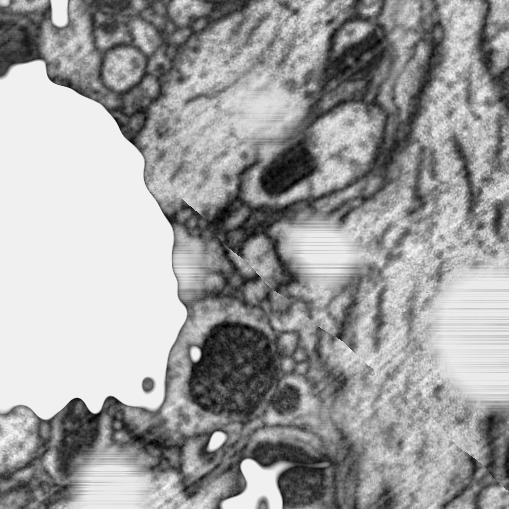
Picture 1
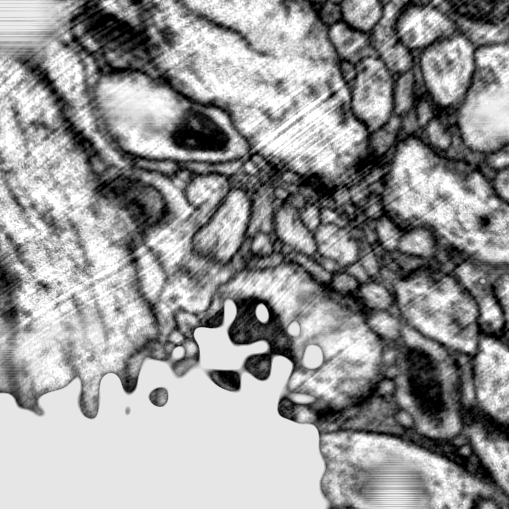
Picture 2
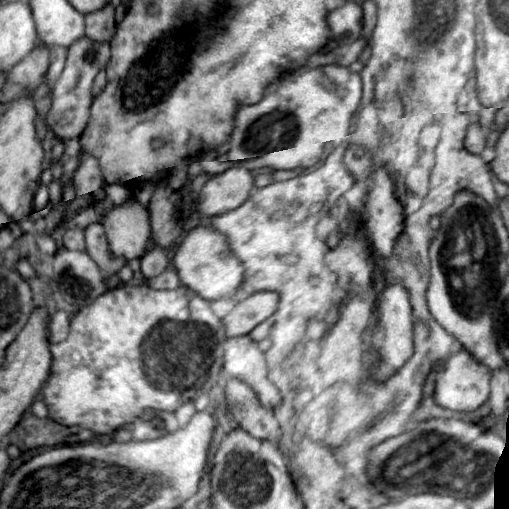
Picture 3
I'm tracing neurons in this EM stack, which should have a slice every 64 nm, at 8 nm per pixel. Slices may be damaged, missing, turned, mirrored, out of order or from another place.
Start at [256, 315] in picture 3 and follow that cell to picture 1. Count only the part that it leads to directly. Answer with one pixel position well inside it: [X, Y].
[286, 344]

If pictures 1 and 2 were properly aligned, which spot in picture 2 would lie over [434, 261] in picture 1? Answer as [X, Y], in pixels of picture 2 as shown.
[66, 241]

